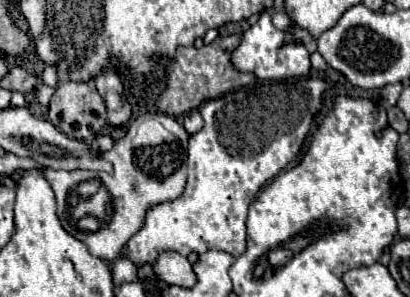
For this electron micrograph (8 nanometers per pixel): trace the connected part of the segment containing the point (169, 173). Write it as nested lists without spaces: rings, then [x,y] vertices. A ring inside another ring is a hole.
[[[145,113],[135,119],[127,131],[127,135],[119,141],[115,141],[115,147],[107,153],[103,153],[105,159],[113,159],[113,175],[109,173],[97,173],[97,183],[107,191],[107,217],[97,219],[97,217],[73,217],[73,209],[69,207],[69,197],[73,191],[81,185],[81,181],[93,181],[95,173],[93,171],[65,171],[65,187],[61,185],[57,189],[57,215],[59,221],[63,223],[65,231],[79,239],[81,243],[87,245],[89,253],[103,259],[103,261],[113,261],[119,257],[121,249],[125,243],[141,229],[143,217],[147,207],[155,203],[165,203],[173,201],[179,197],[185,189],[187,181],[187,131],[169,115],[159,115],[159,113]],[[145,117],[155,117],[159,119],[159,139],[157,133],[149,135],[149,139],[141,141],[141,123]]]

